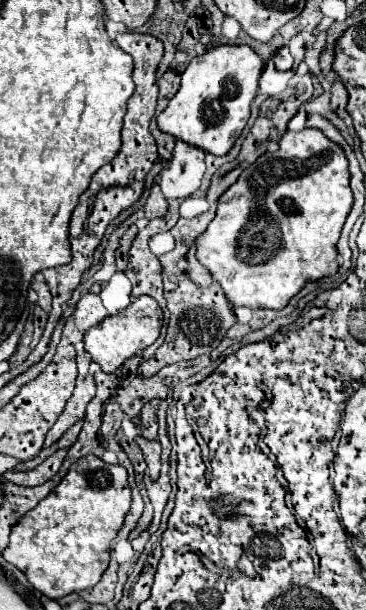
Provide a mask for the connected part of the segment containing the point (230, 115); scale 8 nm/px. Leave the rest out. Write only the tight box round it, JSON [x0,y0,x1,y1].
[157,44,265,156]

